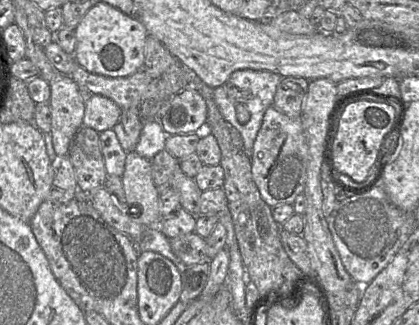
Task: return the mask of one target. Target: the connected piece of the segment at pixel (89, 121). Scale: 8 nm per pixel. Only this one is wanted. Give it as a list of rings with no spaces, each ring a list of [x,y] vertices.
[[[93,94],[92,97],[85,103],[85,112],[83,117],[83,127],[88,127],[102,132],[108,129],[113,129],[121,147],[128,153],[134,150],[129,140],[122,133],[121,126],[118,126],[122,109],[111,99]]]

